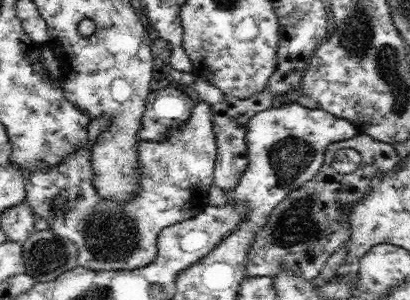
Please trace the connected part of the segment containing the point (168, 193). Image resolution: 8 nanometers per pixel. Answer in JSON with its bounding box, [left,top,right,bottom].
[25,102,217,270]

